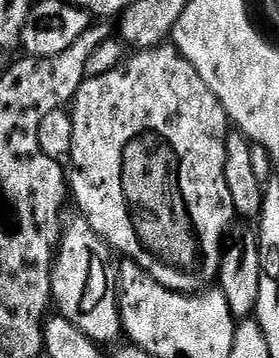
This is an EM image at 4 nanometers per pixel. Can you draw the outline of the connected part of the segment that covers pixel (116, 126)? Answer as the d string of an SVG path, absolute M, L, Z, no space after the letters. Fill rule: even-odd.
M160 45L139 49L132 59L124 61L120 67L112 71L103 71L100 75L92 74L84 79L70 104L71 120L73 121L73 153L69 164L69 195L79 206L78 214L105 240L112 251L123 259L132 259L141 269L153 277L165 289L182 291L184 295L194 295L208 290L218 280L219 266L223 260L225 240L236 222L237 216L233 209L233 197L229 197L229 185L225 185L225 145L229 134L229 120L221 101L201 81L195 66L177 50L174 45Z

